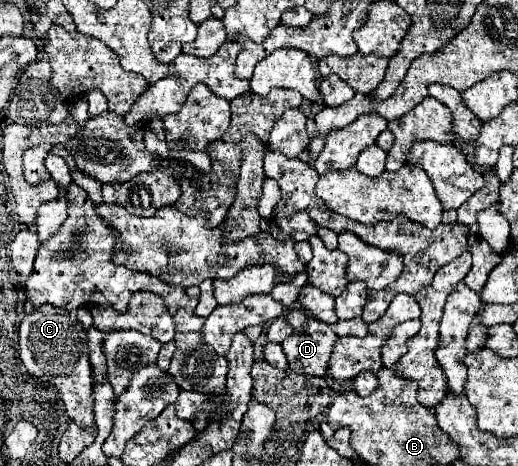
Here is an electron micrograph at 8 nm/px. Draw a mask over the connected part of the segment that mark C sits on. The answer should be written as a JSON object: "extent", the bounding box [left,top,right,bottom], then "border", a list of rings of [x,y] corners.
{"extent":[19,305,95,427],"border":[[[43,305],[39,309],[33,309],[25,319],[19,325],[19,355],[25,369],[35,375],[35,379],[47,379],[47,383],[59,391],[59,399],[63,399],[67,415],[79,427],[95,427],[93,377],[88,358],[87,333],[83,327],[79,327],[75,311],[67,313],[57,307]]]}

